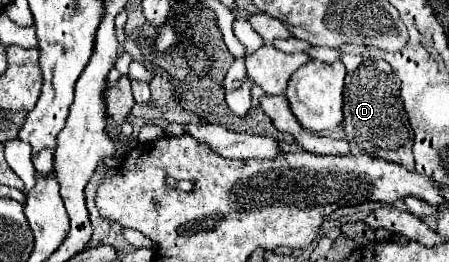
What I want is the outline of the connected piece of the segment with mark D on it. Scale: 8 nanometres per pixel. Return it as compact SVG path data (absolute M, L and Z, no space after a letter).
M365 60L357 70L347 72L343 88L343 130L363 152L403 164L411 172L415 170L411 154L413 130L399 96L399 80L385 60Z

